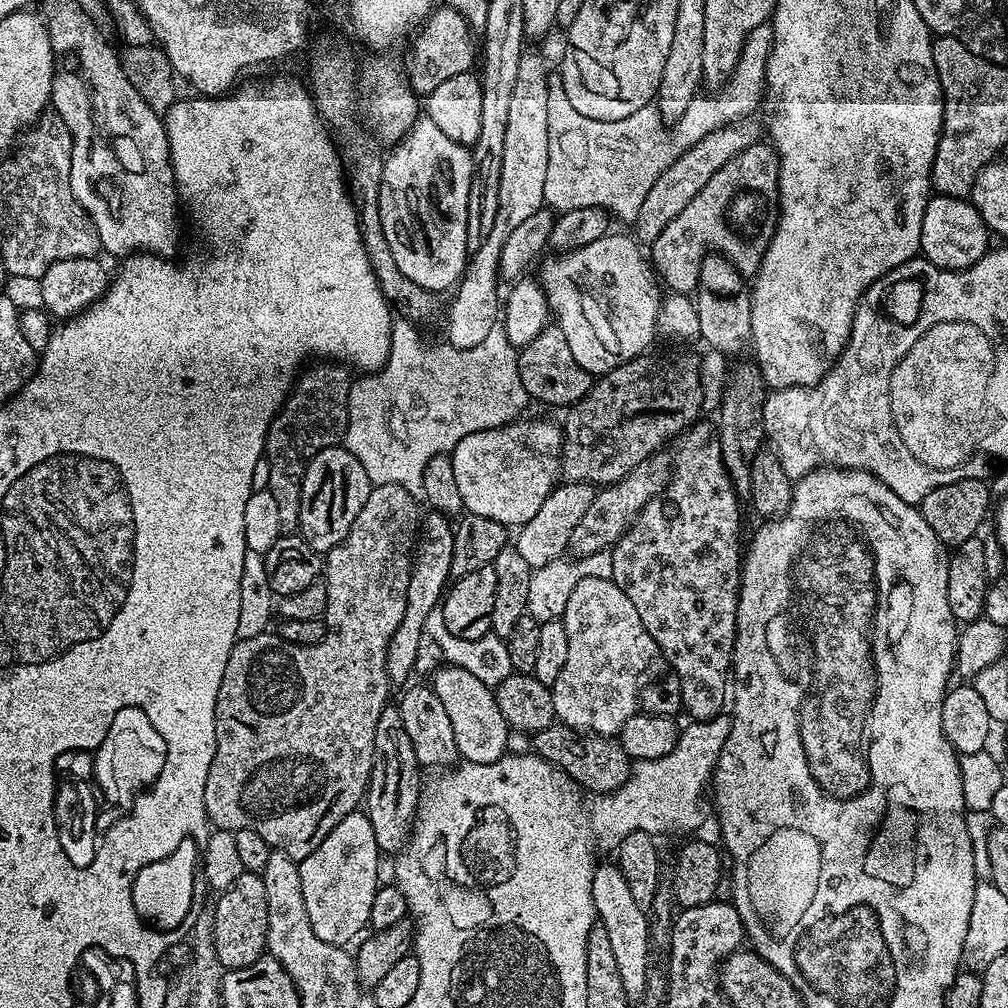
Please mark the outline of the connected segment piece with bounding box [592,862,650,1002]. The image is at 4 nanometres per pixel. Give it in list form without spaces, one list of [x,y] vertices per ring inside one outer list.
[[[601,863],[594,874],[592,883],[596,919],[606,928],[610,938],[611,949],[614,950],[615,961],[618,962],[618,973],[622,978],[622,987],[632,1002],[644,999],[648,988],[648,944],[650,945],[650,916],[645,908],[634,902],[630,895],[630,886],[626,886],[626,878],[622,878],[622,870],[615,863]]]

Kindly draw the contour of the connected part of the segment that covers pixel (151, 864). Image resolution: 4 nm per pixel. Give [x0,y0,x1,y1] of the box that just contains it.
[132,838,200,932]

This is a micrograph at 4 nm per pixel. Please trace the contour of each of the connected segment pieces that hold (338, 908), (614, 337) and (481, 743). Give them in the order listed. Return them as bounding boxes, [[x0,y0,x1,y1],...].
[[299,810,382,946],[538,234,662,374],[430,664,510,765]]

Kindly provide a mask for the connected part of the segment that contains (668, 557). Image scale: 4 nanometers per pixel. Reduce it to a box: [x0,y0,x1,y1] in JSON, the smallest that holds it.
[612,422,742,721]

